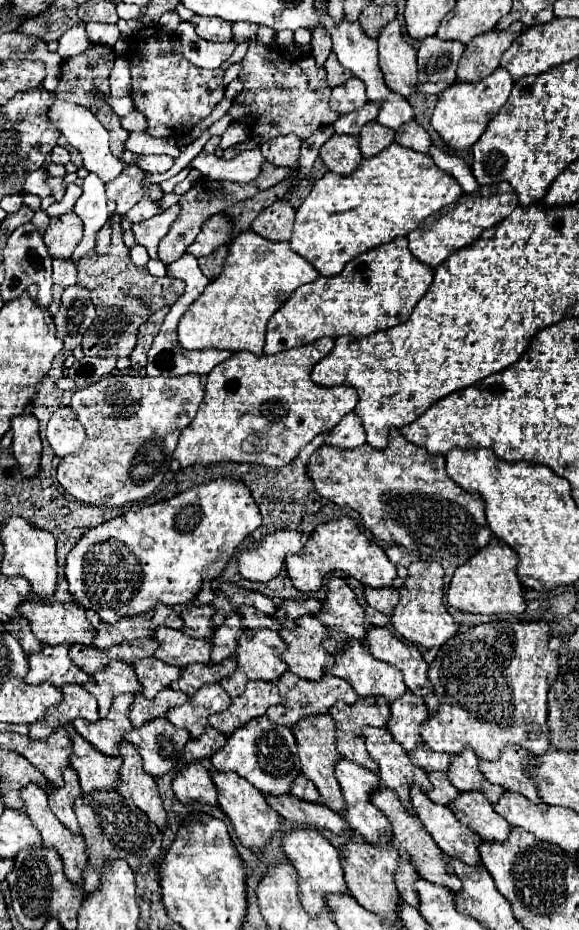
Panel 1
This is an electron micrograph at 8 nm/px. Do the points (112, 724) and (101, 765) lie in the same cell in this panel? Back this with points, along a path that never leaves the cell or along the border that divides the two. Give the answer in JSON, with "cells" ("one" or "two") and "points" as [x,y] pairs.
{"cells":"two","points":[[72,723],[74,728],[81,734],[81,737],[88,740],[96,750],[108,756],[118,756]]}

